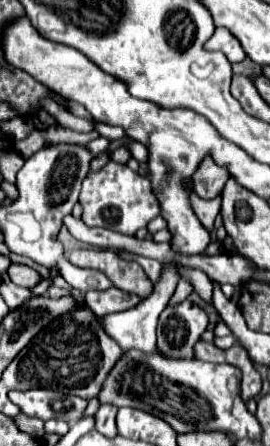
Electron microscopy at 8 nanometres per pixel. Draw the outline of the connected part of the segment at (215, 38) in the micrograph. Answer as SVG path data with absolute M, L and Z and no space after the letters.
M216 27L214 35L204 43L206 51L222 51L230 63L238 63L246 57L240 41L224 27Z

